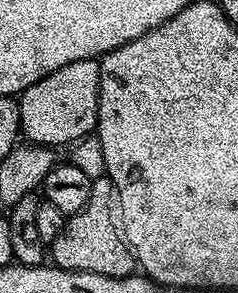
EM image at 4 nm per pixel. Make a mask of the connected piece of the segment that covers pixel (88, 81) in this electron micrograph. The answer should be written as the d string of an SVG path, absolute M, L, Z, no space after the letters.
M77 61L52 71L20 95L18 124L27 142L47 147L69 146L93 134L98 123L98 61Z

